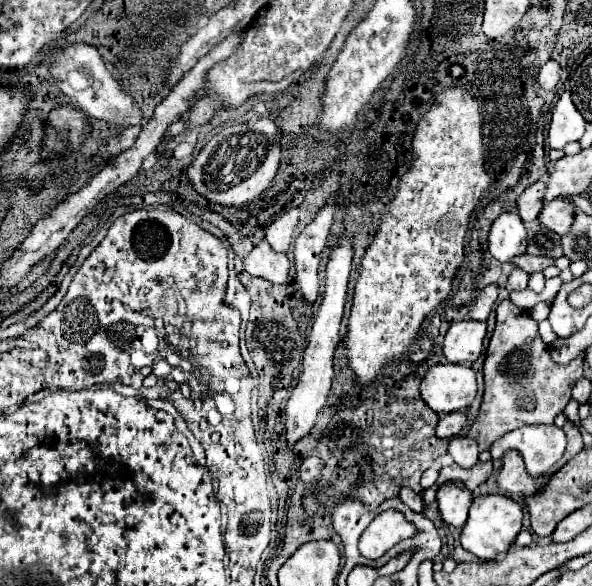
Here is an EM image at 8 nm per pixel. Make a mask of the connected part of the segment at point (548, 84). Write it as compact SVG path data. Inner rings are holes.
M550 59L550 61L540 69L540 73L538 73L538 83L540 83L542 89L550 91L550 89L556 87L558 79L560 79L560 65Z

